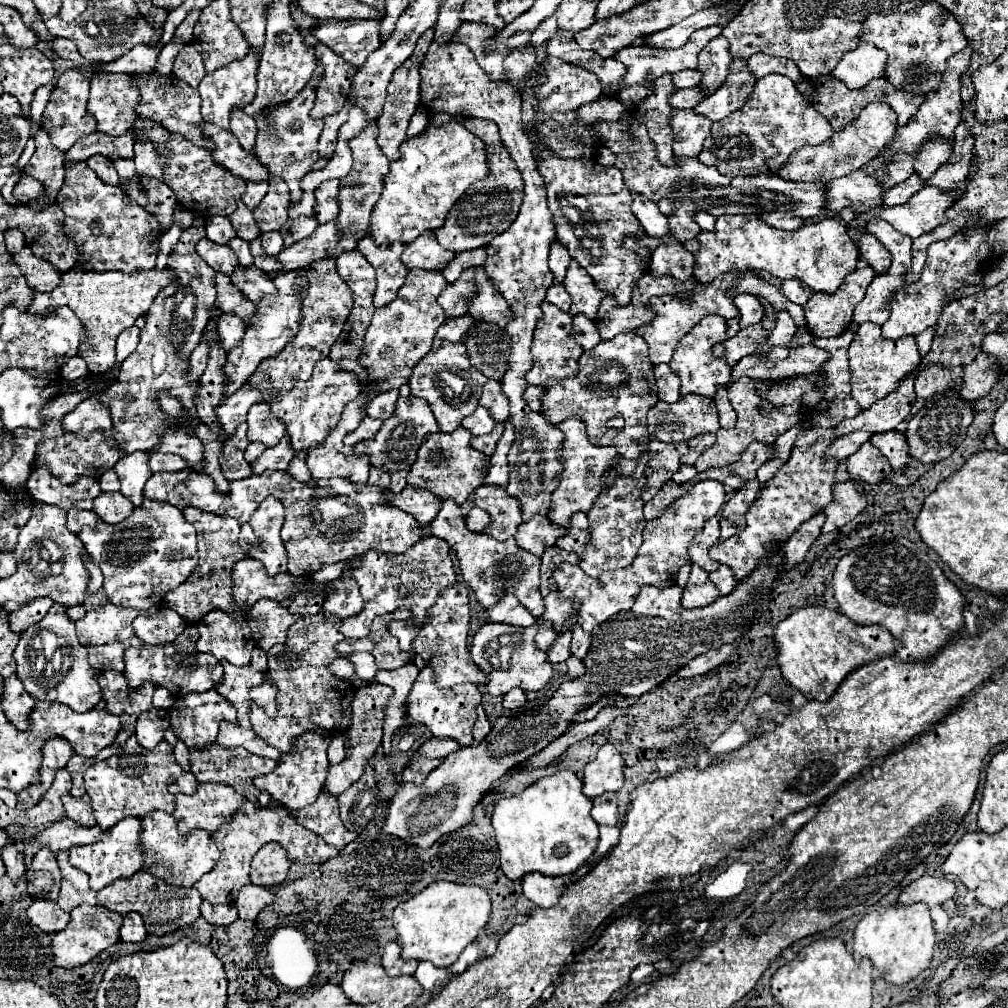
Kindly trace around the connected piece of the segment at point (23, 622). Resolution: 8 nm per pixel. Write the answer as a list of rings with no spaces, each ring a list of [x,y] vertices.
[[[38,597],[38,599],[30,601],[26,607],[14,611],[14,613],[10,615],[10,621],[14,621],[14,629],[16,629],[18,633],[22,633],[24,627],[34,625],[34,623],[38,623],[40,619],[44,619],[44,615],[46,615],[48,609],[52,607],[52,603],[54,603],[54,601],[50,601],[50,599],[46,599],[46,597]]]

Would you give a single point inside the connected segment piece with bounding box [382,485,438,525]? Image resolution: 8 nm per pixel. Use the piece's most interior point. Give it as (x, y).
(422, 506)

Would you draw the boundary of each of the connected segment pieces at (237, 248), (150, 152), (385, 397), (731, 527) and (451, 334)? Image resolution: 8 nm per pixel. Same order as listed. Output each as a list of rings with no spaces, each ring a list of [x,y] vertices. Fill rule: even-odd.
[[[234,237],[230,243],[228,243],[232,249],[234,249],[234,253],[238,255],[238,261],[240,261],[240,265],[252,265],[252,253],[250,253],[250,243],[248,241],[244,241],[244,239],[240,239],[240,237]]]
[[[136,141],[134,143],[134,163],[140,177],[154,177],[158,181],[164,181],[164,163],[166,157],[158,155],[158,149],[152,141]]]
[[[390,389],[390,391],[384,391],[380,395],[376,395],[370,403],[368,403],[368,409],[366,409],[366,415],[372,417],[372,419],[388,419],[394,409],[396,409],[396,399],[398,399],[398,389]]]
[[[758,479],[746,481],[746,485],[734,491],[732,497],[724,503],[720,513],[720,529],[722,529],[720,539],[728,539],[730,535],[736,535],[746,525],[746,511],[750,503],[756,499],[758,491],[760,491]]]
[[[462,315],[460,319],[450,319],[446,321],[438,331],[436,331],[436,337],[434,337],[434,343],[432,343],[432,351],[436,351],[444,341],[450,341],[450,343],[458,343],[460,337],[466,333],[466,329],[470,327],[470,323],[474,323],[474,317],[470,315]]]

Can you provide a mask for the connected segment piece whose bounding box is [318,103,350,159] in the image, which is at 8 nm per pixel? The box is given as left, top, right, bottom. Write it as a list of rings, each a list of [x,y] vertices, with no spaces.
[[[350,103],[344,105],[344,109],[332,117],[324,119],[324,131],[320,133],[320,159],[330,159],[336,147],[336,139],[338,139],[338,127],[348,119],[348,109]]]

